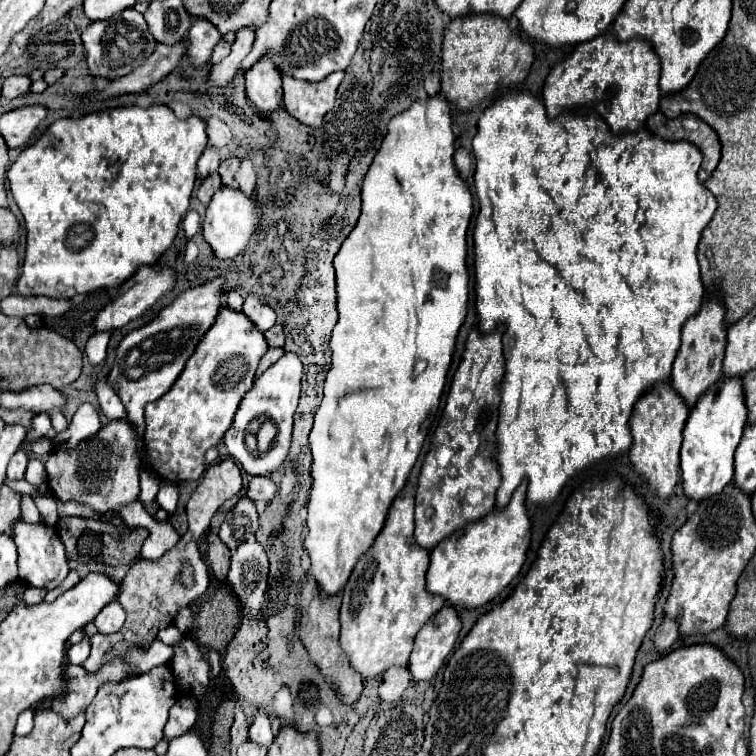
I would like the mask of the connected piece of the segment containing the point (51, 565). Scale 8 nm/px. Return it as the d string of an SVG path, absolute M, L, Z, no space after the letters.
M15 521L13 523L13 541L19 551L19 577L25 583L29 583L31 587L53 589L67 577L67 573L69 573L67 555L65 555L63 543L61 543L55 527L49 527L47 523Z

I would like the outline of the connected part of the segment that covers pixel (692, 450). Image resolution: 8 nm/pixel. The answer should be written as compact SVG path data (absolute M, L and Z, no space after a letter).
M719 379L711 391L707 391L701 401L691 409L689 419L683 429L681 447L681 477L683 491L691 501L705 501L719 495L727 483L733 481L733 455L743 437L743 427L747 421L747 409L741 389L741 379Z

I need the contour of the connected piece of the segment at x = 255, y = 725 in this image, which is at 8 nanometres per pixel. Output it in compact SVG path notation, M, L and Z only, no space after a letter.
M257 715L249 727L249 733L247 733L247 741L251 743L257 743L259 747L269 747L271 741L273 741L273 733L271 733L271 727L269 727L269 719L267 715Z

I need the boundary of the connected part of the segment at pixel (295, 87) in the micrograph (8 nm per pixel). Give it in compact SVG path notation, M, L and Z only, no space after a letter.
M335 71L319 83L293 79L283 75L283 105L285 109L305 125L319 127L327 111L335 105L337 87L343 81L345 71Z

